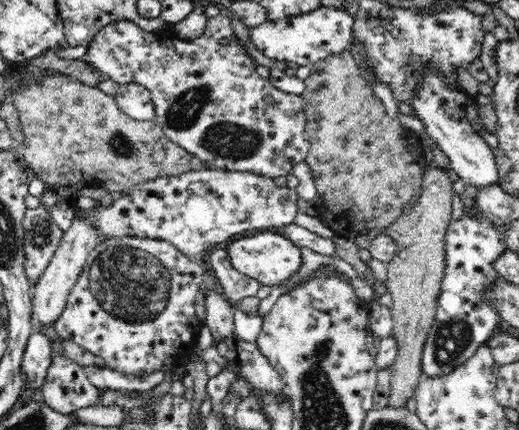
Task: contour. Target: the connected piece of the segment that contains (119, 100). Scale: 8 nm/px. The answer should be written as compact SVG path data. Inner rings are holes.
M131 82L119 84L114 96L119 109L137 121L155 121L155 106L153 106L150 92L146 87Z

